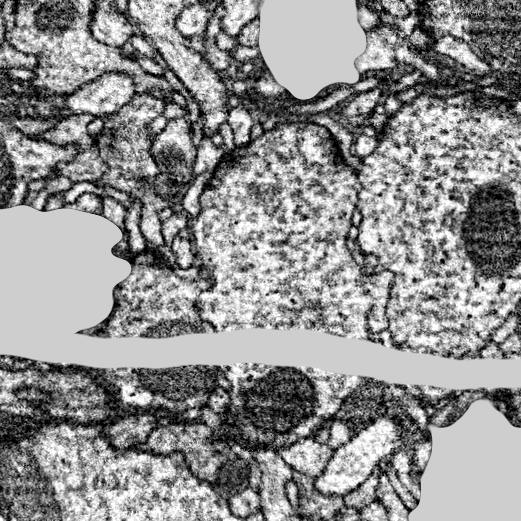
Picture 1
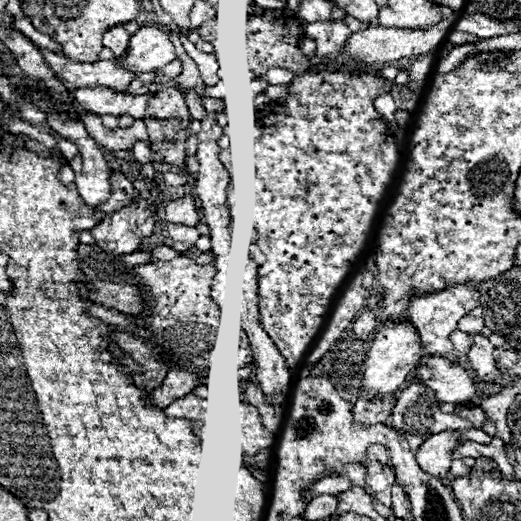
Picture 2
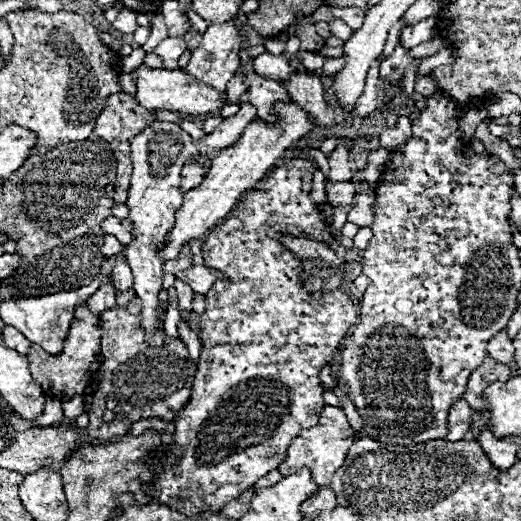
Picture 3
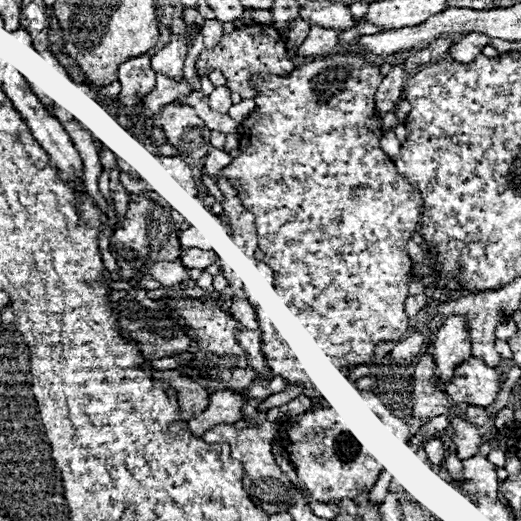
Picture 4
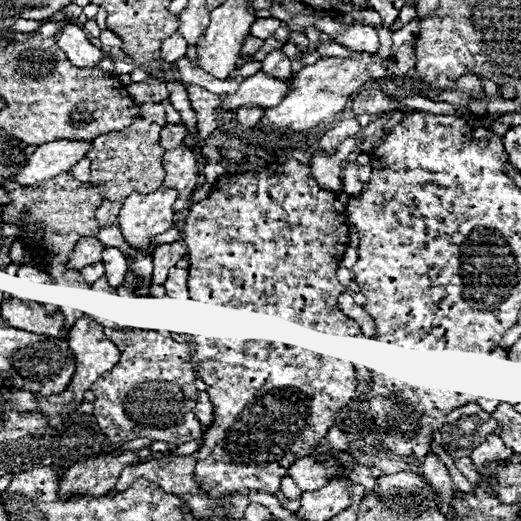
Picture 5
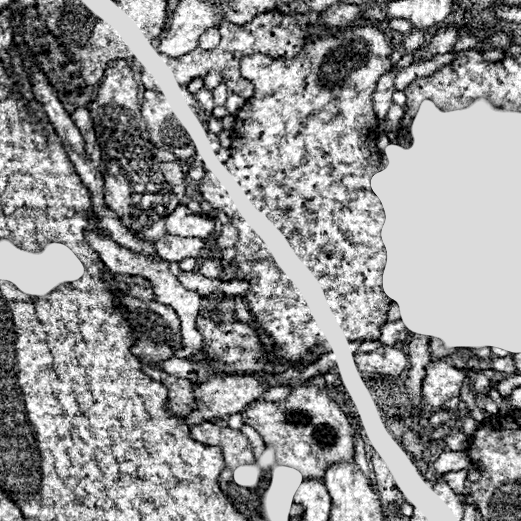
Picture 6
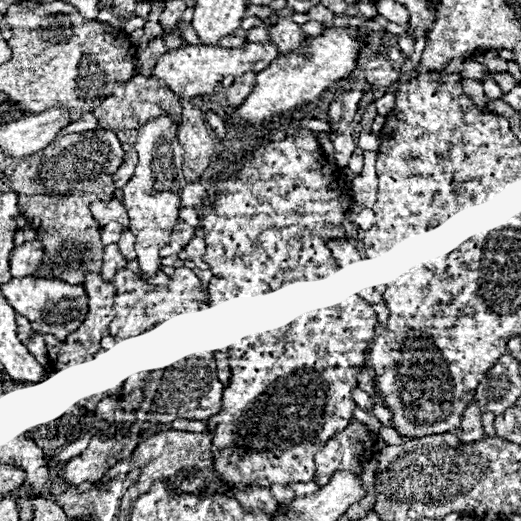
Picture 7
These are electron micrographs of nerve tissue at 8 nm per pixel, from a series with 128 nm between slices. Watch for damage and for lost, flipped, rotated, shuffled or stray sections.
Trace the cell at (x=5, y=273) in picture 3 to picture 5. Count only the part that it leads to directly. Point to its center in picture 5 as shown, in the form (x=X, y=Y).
(x=32, y=317)

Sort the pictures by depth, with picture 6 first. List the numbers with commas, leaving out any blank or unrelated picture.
6, 4, 2, 1, 5, 7, 3

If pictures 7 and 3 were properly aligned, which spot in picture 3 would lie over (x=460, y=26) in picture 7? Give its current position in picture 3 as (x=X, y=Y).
(x=460, y=54)

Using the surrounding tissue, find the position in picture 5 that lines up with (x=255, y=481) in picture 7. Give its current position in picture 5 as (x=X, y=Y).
(x=228, y=508)

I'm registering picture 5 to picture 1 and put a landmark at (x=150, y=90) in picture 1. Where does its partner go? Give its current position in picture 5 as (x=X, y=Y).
(x=140, y=116)

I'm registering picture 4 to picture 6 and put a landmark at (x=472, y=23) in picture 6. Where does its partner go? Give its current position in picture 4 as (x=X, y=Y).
(x=478, y=15)

